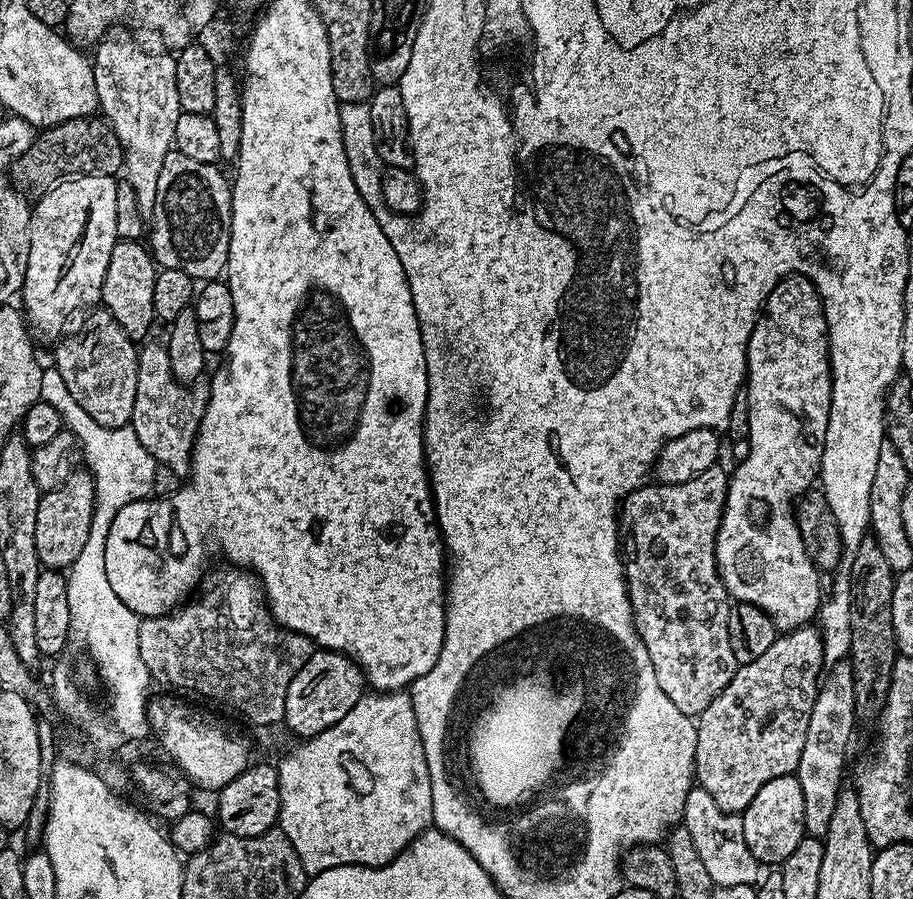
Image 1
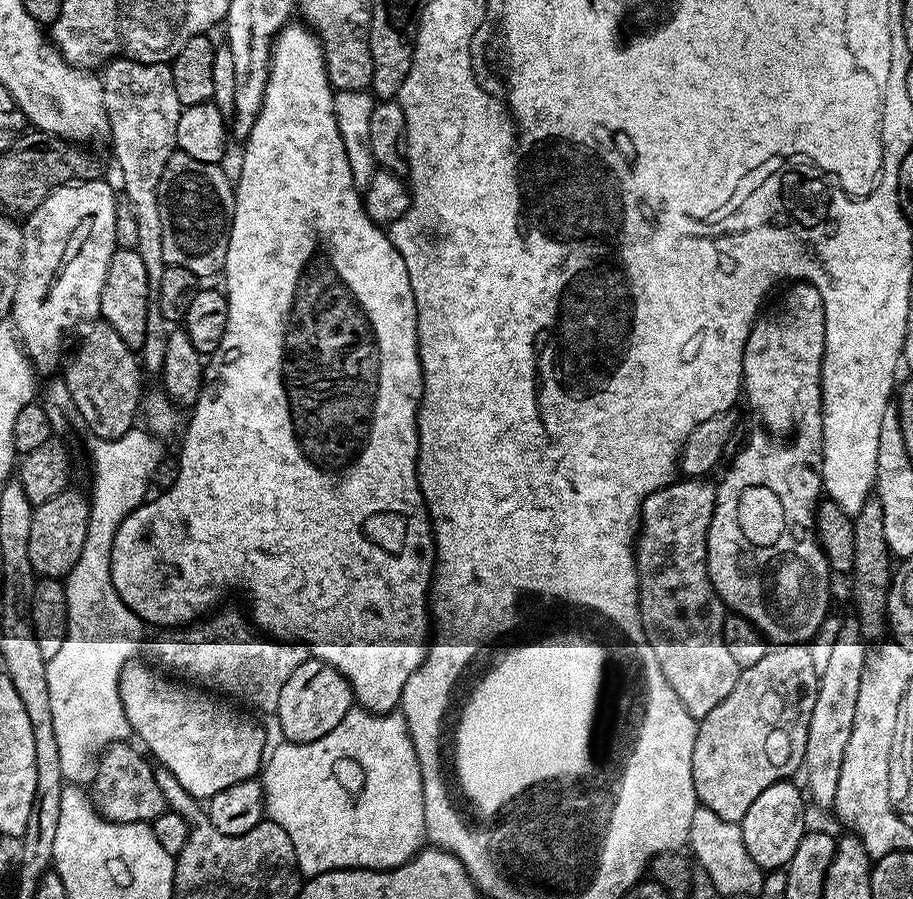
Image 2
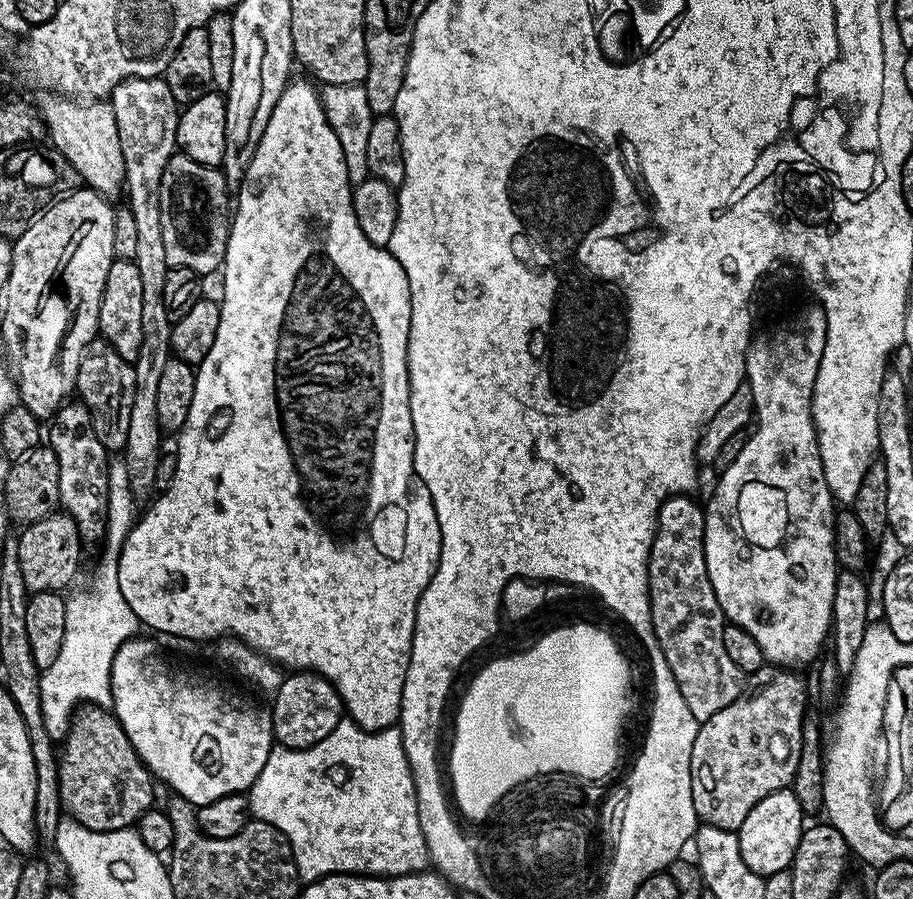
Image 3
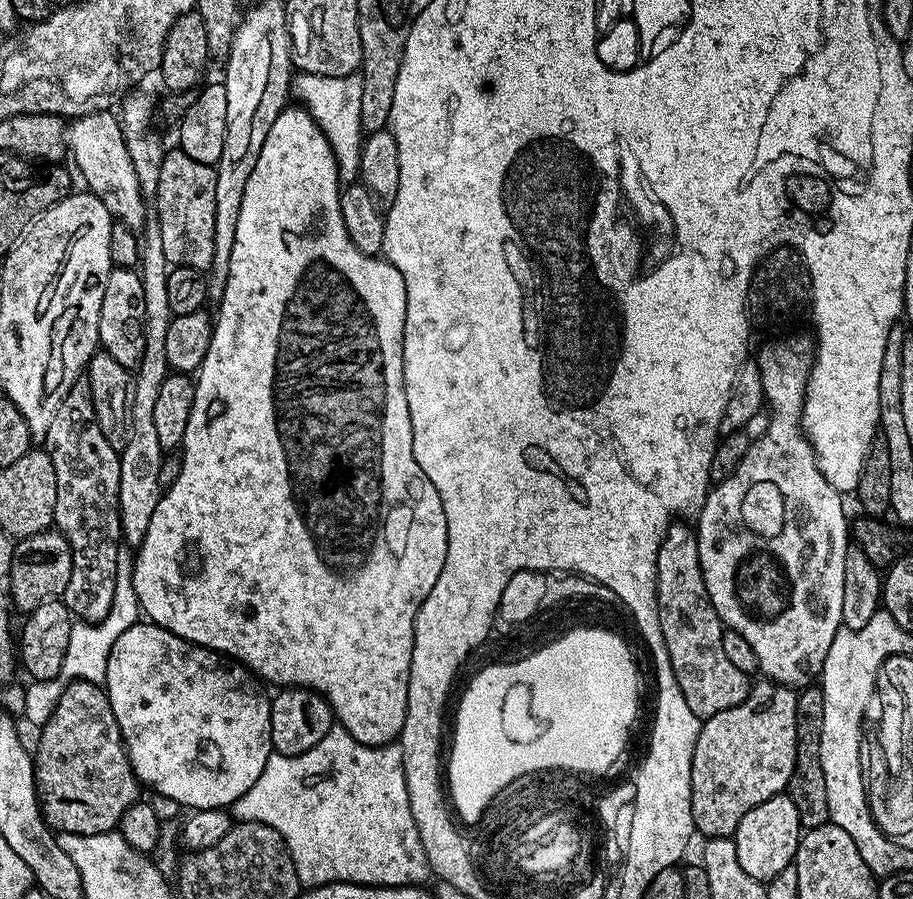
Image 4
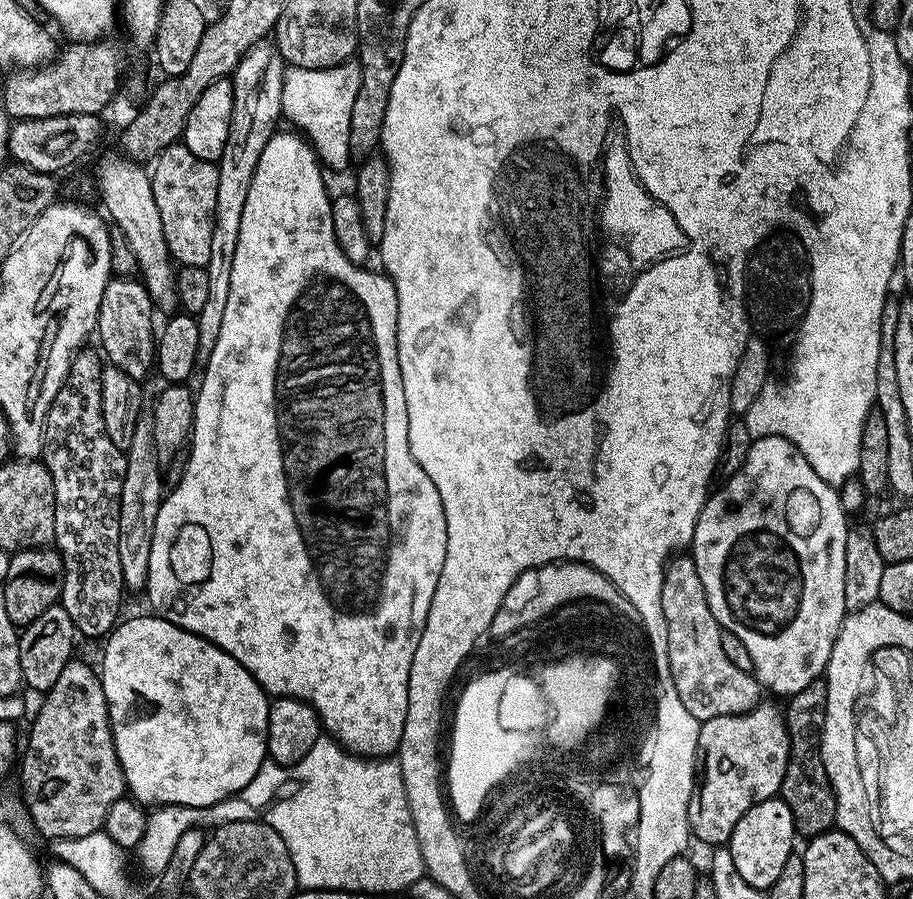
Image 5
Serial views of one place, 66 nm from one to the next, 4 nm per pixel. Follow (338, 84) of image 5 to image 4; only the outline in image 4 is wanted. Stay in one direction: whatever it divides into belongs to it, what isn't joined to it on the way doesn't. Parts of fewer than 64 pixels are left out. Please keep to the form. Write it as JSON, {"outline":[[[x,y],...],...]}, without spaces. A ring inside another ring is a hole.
{"outline":[[[300,72],[292,81],[291,91],[296,96],[299,103],[314,118],[314,122],[326,134],[326,138],[332,147],[334,162],[338,166],[338,178],[341,185],[347,186],[357,183],[360,175],[360,159],[362,158],[362,146],[366,135],[362,126],[362,78],[359,74],[355,76],[343,76],[342,78],[326,78],[322,74],[310,74],[309,72]]]}

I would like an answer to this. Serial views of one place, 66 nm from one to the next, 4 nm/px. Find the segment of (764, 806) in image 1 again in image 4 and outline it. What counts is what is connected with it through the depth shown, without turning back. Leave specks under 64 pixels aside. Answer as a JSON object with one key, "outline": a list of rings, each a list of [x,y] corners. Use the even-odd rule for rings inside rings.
{"outline":[[[781,794],[754,806],[738,822],[738,830],[735,834],[736,849],[738,850],[738,863],[742,870],[750,874],[750,878],[763,880],[765,882],[773,880],[786,866],[794,863],[796,851],[800,845],[802,829],[798,818],[798,806],[787,794]]]}

